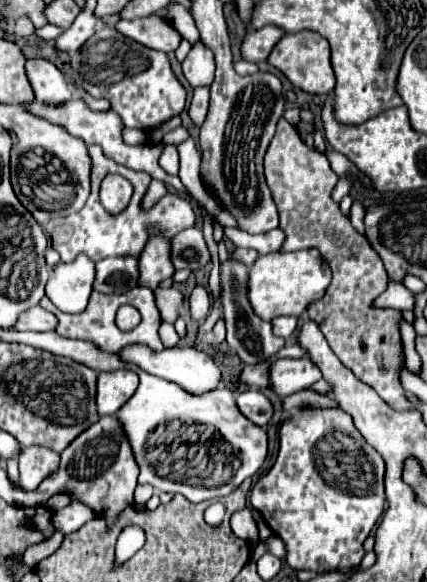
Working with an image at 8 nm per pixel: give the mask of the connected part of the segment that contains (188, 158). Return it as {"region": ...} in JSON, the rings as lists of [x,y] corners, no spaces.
{"region":[[[188,138],[182,146],[178,146],[178,152],[180,152],[180,172],[178,172],[178,176],[180,176],[182,184],[188,188],[188,192],[194,198],[198,198],[206,210],[212,213],[223,226],[237,228],[237,222],[229,212],[221,210],[205,190],[200,190],[202,188],[202,182],[200,182],[200,176],[198,176],[200,150],[198,150],[196,142],[192,138]]]}

